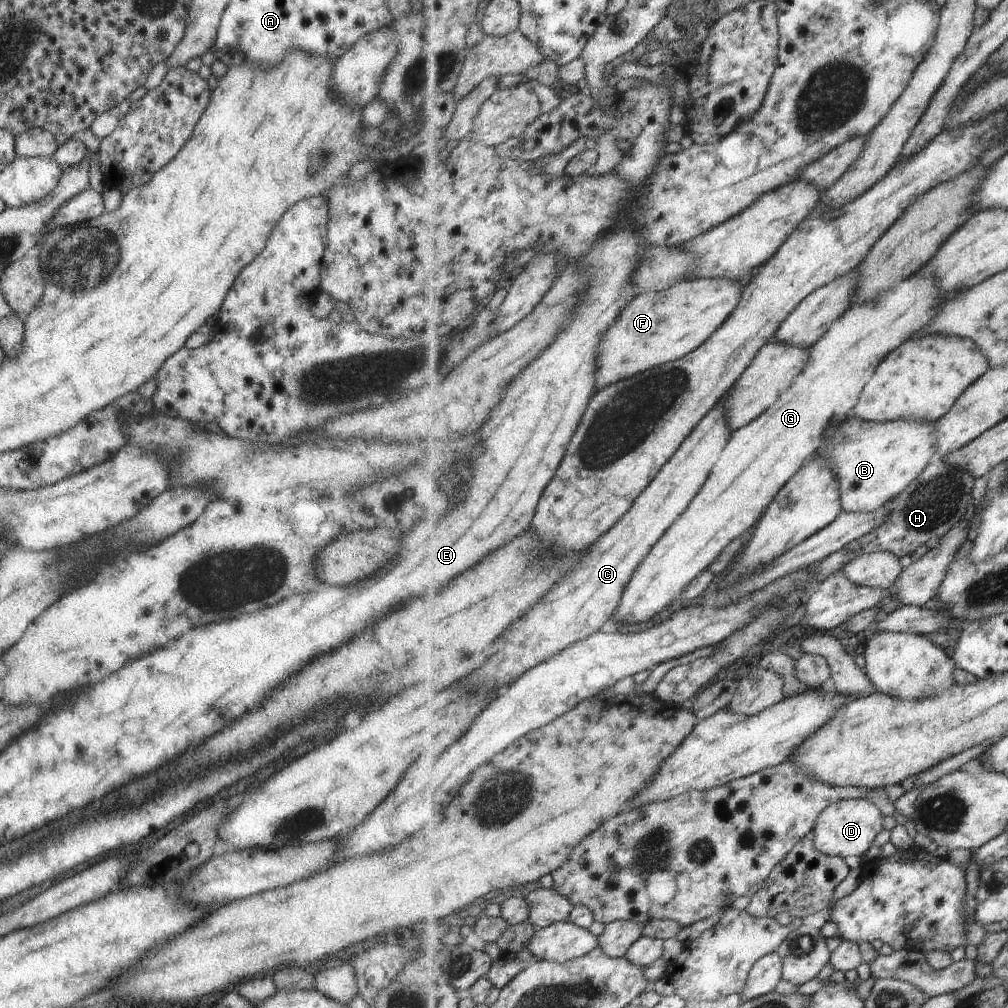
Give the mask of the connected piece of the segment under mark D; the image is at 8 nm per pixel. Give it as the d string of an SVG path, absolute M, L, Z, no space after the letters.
M867 797L843 799L830 804L817 818L816 827L812 830L814 841L820 853L847 856L863 856L884 828L885 816L876 804Z

